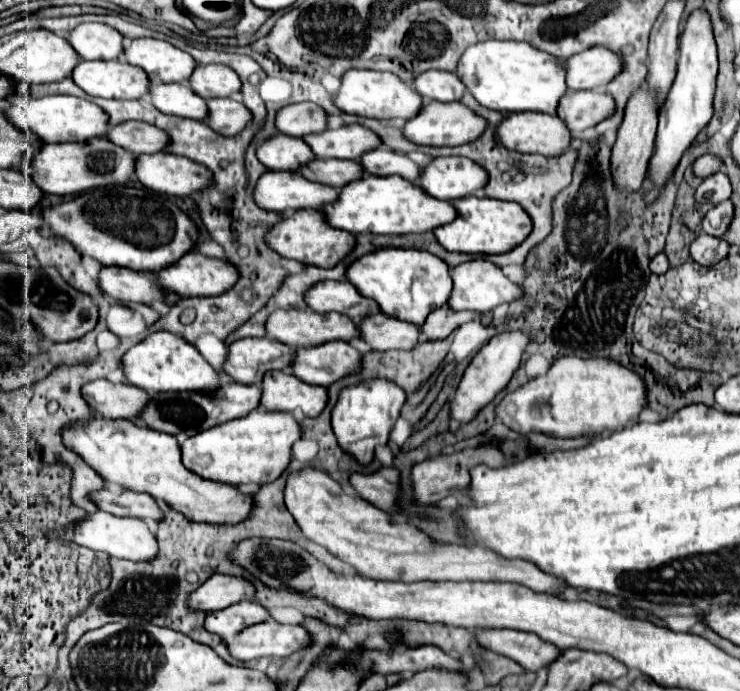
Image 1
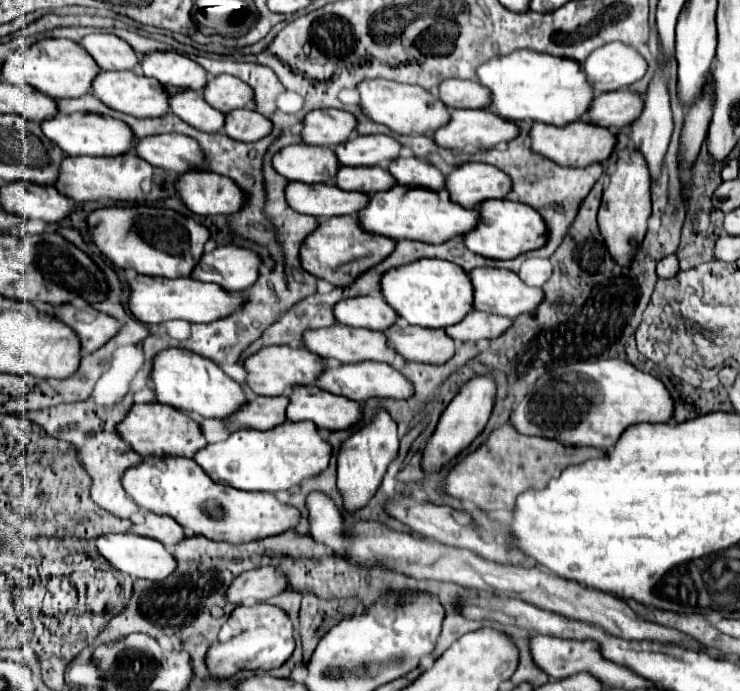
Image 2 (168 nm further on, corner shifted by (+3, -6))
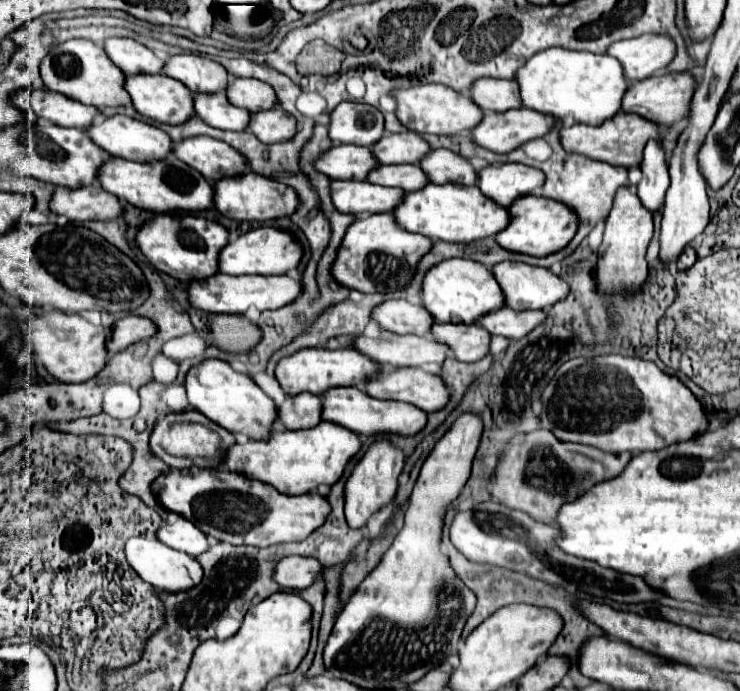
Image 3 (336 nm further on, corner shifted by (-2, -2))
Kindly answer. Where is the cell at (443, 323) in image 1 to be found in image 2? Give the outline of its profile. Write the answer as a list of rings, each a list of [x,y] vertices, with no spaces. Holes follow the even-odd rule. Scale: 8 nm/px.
[[[471,311],[461,323],[447,327],[447,331],[455,341],[479,341],[479,339],[501,337],[511,325],[513,319],[509,317]]]

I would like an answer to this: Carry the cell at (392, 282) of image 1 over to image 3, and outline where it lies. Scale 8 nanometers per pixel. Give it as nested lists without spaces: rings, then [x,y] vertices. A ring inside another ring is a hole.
[[[446,259],[424,273],[420,303],[440,323],[474,323],[480,315],[500,309],[504,295],[494,281],[494,275],[484,265],[470,259]]]

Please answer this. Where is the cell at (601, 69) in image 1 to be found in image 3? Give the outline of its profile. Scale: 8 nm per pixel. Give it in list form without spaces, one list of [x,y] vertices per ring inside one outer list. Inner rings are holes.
[[[640,35],[612,43],[606,53],[622,63],[626,81],[634,83],[664,71],[672,61],[674,51],[674,41],[666,35]]]

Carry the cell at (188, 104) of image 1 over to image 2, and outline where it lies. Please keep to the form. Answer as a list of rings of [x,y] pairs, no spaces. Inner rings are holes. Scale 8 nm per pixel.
[[[179,91],[171,95],[169,103],[175,115],[179,115],[185,123],[189,123],[199,131],[217,133],[225,125],[225,115],[213,109],[197,91]]]

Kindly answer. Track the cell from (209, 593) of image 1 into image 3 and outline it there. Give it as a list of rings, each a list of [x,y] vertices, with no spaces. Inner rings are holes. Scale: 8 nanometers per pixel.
[[[284,557],[276,567],[272,579],[280,587],[288,589],[306,589],[312,585],[314,577],[322,571],[320,563],[314,557]]]

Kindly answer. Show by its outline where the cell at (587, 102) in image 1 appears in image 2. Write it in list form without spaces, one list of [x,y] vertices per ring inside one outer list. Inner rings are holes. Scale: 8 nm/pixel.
[[[619,89],[601,93],[595,97],[589,113],[583,117],[583,121],[591,121],[601,127],[613,127],[621,129],[627,123],[633,123],[637,115],[643,111],[643,97],[633,89]]]

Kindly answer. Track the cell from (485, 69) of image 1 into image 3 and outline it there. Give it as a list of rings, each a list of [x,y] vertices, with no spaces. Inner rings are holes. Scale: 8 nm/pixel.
[[[550,47],[530,57],[514,73],[514,81],[520,87],[520,99],[524,107],[548,113],[564,125],[570,123],[598,125],[610,119],[616,111],[620,111],[620,101],[628,87],[618,59],[558,47]]]

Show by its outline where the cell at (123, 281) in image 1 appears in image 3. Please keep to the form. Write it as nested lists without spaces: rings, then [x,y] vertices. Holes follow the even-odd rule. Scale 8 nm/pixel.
[[[216,273],[208,279],[202,281],[190,281],[186,287],[188,301],[194,309],[206,311],[206,313],[230,313],[230,315],[246,315],[246,311],[256,309],[256,311],[266,311],[266,309],[278,309],[294,301],[300,295],[302,287],[300,281],[290,279],[286,275],[254,275],[254,277],[232,277],[232,275],[222,275]]]

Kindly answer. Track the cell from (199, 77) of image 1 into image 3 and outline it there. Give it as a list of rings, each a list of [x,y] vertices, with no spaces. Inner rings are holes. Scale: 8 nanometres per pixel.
[[[246,77],[230,81],[226,87],[226,97],[230,99],[230,103],[234,103],[236,107],[246,107],[250,113],[272,109],[272,105],[276,103],[276,93],[268,83]]]

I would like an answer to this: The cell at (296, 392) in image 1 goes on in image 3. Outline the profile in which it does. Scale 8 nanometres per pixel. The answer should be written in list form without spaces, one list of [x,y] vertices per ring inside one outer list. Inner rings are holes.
[[[334,387],[328,389],[322,397],[322,419],[338,423],[358,435],[376,435],[376,433],[400,433],[414,435],[426,425],[426,413],[414,405],[400,401],[382,401],[366,395],[358,387]]]

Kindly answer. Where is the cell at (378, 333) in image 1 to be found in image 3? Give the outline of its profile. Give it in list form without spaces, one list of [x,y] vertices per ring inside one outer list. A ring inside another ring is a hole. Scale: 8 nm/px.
[[[434,323],[430,335],[438,343],[446,343],[458,361],[478,361],[488,353],[490,335],[478,325]]]

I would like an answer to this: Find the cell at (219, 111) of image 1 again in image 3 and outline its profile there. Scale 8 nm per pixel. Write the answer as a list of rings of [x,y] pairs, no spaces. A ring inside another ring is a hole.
[[[258,111],[252,113],[248,129],[262,141],[262,143],[278,143],[288,141],[296,133],[296,119],[286,111]]]

